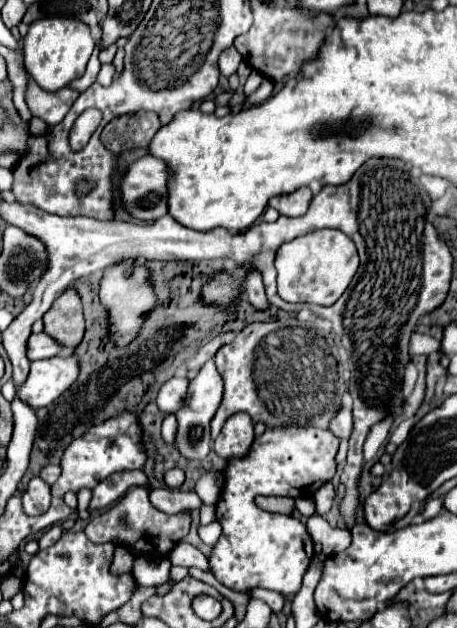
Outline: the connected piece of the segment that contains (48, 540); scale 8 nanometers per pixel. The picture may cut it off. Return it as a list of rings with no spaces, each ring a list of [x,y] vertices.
[[[54,525],[54,527],[51,527],[48,529],[49,531],[45,532],[43,536],[38,540],[39,548],[40,549],[46,549],[53,544],[55,544],[62,535],[62,525]]]

